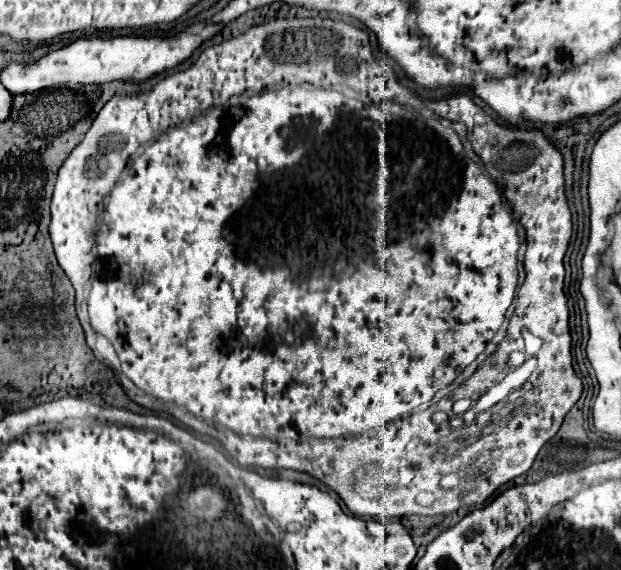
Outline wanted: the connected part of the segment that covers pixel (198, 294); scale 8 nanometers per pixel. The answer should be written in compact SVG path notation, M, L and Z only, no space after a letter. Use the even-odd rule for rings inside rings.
M280 17L280 19L272 19L272 21L266 21L266 23L262 23L262 25L254 25L254 27L250 27L250 29L248 29L248 31L246 31L246 33L242 33L242 35L238 35L238 37L232 37L232 39L226 39L226 41L222 41L222 43L218 43L218 45L212 45L212 47L208 47L208 49L204 49L204 51L202 51L202 53L200 53L200 57L198 57L198 61L194 61L194 63L192 63L192 65L190 65L190 67L188 67L188 69L186 69L186 71L180 71L180 73L172 73L172 75L166 75L166 77L164 77L164 79L160 79L160 81L158 81L158 83L156 83L156 85L154 85L154 87L152 87L152 89L150 89L150 91L148 91L148 93L140 93L140 95L114 95L114 97L112 97L112 99L110 99L110 101L108 101L108 103L106 103L106 105L104 105L104 107L102 107L102 109L100 109L100 113L98 113L98 115L96 115L96 119L94 119L94 123L92 123L92 127L90 127L90 129L88 129L88 131L86 131L86 135L84 135L84 139L82 139L82 143L78 143L78 145L76 145L76 147L74 147L74 149L72 149L72 153L70 153L70 155L68 155L68 157L66 157L66 161L64 161L64 163L62 163L62 167L60 167L60 169L58 169L58 177L56 177L56 185L54 185L54 193L52 193L52 205L50 205L50 227L48 227L48 231L50 231L50 239L52 239L52 245L54 245L54 253L56 253L56 259L58 259L58 263L59 263L59 265L60 265L60 266L61 266L61 267L62 267L62 269L63 269L63 270L64 270L64 272L65 272L65 273L66 273L66 275L67 275L67 277L68 277L68 278L69 278L69 279L70 279L70 281L71 281L71 283L72 283L72 285L73 285L73 288L74 288L74 289L75 289L75 292L76 292L76 293L75 293L75 300L76 300L76 301L78 301L78 303L84 303L84 301L86 301L86 311L88 311L88 321L90 321L90 323L92 323L92 327L94 327L94 329L96 329L96 331L98 331L98 333L100 333L100 335L104 335L104 337L106 337L106 339L108 339L108 341L110 341L110 343L112 343L112 347L114 347L114 351L116 351L116 355L118 355L118 359L120 359L120 365L122 365L122 373L124 373L124 375L126 375L126 377L128 377L128 379L130 379L130 381L132 381L132 383L134 383L134 385L136 385L136 387L140 387L140 389L142 389L142 391L144 391L144 393L148 393L148 395L154 395L154 397L158 397L158 399L164 399L164 401L172 401L172 405L178 405L178 407L180 407L180 405L182 405L182 407L186 407L186 409L188 409L188 413L190 413L190 415L192 415L192 417L196 417L196 419L202 419L202 425L198 425L198 431L196 431L196 429L192 429L192 427L188 427L188 423L186 423L186 421L184 421L184 429L183 429L183 428L182 428L182 429L181 429L181 428L180 428L180 435L176 435L176 439L172 439L172 441L178 441L178 443L180 443L180 445L182 445L182 451L184 451L184 447L196 447L196 453L198 453L198 457L200 457L200 459L198 459L198 463L202 463L202 461L208 461L208 459L210 459L210 457L212 457L212 459L214 459L214 461L216 461L216 471L226 471L226 473L228 473L228 475L230 475L230 479L232 479L232 485L234 485L234 491L236 491L236 495L238 495L238 511L240 511L240 515L242 515L242 519L244 519L244 523L248 523L248 525L250 525L250 527L252 527L252 529L254 529L254 531L256 531L256 535L258 535L258 537L262 537L262 539L266 539L266 541L270 541L270 539L272 539L272 541L274 541L274 543L276 543L276 541L278 541L278 547L280 547L280 551L281 551L281 545L288 545L288 543L286 543L286 541L284 541L284 527L280 527L280 525L278 525L278 521L276 521L276 519L272 519L272 517L270 517L270 515L268 515L268 513L266 513L266 509L264 509L264 505L262 505L262 503L260 503L260 501L258 501L258 499L256 499L256 497L254 497L254 493L252 493L252 489L250 489L250 487L248 487L248 485L246 485L246 483L244 483L244 481L242 481L242 479L240 479L240 477L238 477L238 469L248 469L248 473L250 473L250 471L254 471L254 473L258 473L258 475L259 475L259 474L260 474L260 475L261 475L261 473L262 473L262 474L263 474L263 473L264 473L264 470L265 470L265 469L271 469L271 470L273 470L273 471L275 471L275 472L277 472L277 471L279 471L279 470L282 470L282 469L296 469L296 471L304 471L304 473L310 473L310 475L312 475L312 477L316 477L316 479L320 479L320 481L322 481L322 483L326 483L326 485L328 485L328 487L330 487L330 489L334 489L334 491L336 491L336 493L338 493L338 495L340 495L340 497L342 497L342 501L344 501L344 503L346 503L346 507L348 507L348 509L350 509L350 511L352 511L352 513L354 513L354 515L360 515L360 517L369 517L369 518L376 518L376 519L379 519L379 520L382 520L382 519L392 519L392 517L404 517L404 515L446 515L446 513L454 513L454 511L458 511L458 509L460 509L460 507L470 507L470 505L482 505L482 503L484 503L484 501L486 501L486 499L488 499L488 497L492 497L492 495L494 495L494 493L496 493L496 491L498 491L498 487L502 487L502 485L504 485L504 483L508 483L508 481L510 481L510 479L514 479L514 477L518 477L518 475L522 475L522 473L526 473L526 471L528 471L528 469L530 469L530 467L532 467L532 463L534 463L534 459L536 459L536 455L538 455L538 451L540 451L540 449L542 449L542 445L544 445L544 443L548 443L548 441L550 441L550 439L552 439L552 437L554 437L554 435L556 435L556 433L558 433L558 429L560 429L560 425L562 425L562 421L564 421L564 415L566 415L566 413L568 413L568 411L570 411L570 409L572 409L572 405L574 405L574 403L576 403L576 401L578 401L578 399L580 399L580 395L582 395L582 392L583 392L583 384L582 384L582 381L580 381L580 379L578 379L578 377L576 377L576 373L575 373L575 371L574 371L574 368L573 368L573 357L572 357L572 352L571 352L571 350L572 350L572 337L571 337L571 331L570 331L570 327L569 327L569 317L570 317L570 313L569 313L569 309L568 309L568 298L567 298L567 296L566 296L566 293L564 293L564 263L562 263L562 257L564 257L564 251L566 251L566 249L568 249L568 243L570 243L570 237L572 237L572 215L570 215L570 209L568 209L568 201L566 201L566 191L564 191L564 157L562 157L562 153L560 153L560 151L558 151L558 149L556 149L556 147L554 147L554 145L552 145L552 141L548 141L548 139L546 139L546 137L544 137L544 133L542 133L542 131L540 131L540 129L534 129L534 127L528 127L528 129L518 129L518 127L506 127L506 125L500 125L500 123L496 123L496 121L494 121L494 119L492 119L492 117L490 117L490 115L486 115L486 113L482 113L482 109L480 109L480 107L478 107L478 105L476 105L476 103L474 103L474 101L472 101L472 99L470 99L470 97L468 97L468 95L462 95L462 93L458 93L458 95L452 95L452 97L447 97L447 98L444 98L444 99L440 99L440 100L429 100L429 99L424 99L424 98L422 98L422 97L419 97L419 96L418 96L418 95L416 95L416 93L414 93L414 91L410 91L410 89L406 89L406 87L404 87L404 85L402 85L402 83L400 83L400 81L398 81L398 77L396 77L396 73L394 73L394 71L392 71L392 69L390 69L390 67L386 67L386 65L382 65L382 63L380 63L380 61L376 61L376 59L374 59L374 51L372 51L372 45L370 45L370 39L368 39L368 33L366 33L366 31L362 31L362 29L358 29L358 27L354 27L354 25L350 25L350 23L344 23L344 21L332 21L332 19L324 19L324 17L310 17L310 19L296 19L296 17L286 17L286 19L282 19L282 17ZM316 59L338 59L338 61L342 61L342 59L344 59L344 61L346 61L346 65L348 65L348 67L344 67L344 73L348 73L348 75L350 75L350 77L356 77L356 85L354 85L354 89L352 89L352 87L348 87L348 85L342 85L342 87L324 87L324 79L322 79L322 75L320 75L320 71L318 71L318 73L312 73L312 71L308 71L308 69L304 69L304 67L296 67L296 69L290 69L290 71L292 71L292 73L290 73L290 75L288 75L288 79L284 79L284 81L278 81L278 83L274 83L274 81L276 81L276 77L274 77L274 73L276 73L276 69L278 69L278 67L280 67L280 65L282 65L282 63L306 63L306 61L316 61ZM448 143L452 143L452 175L448 175ZM475 152L476 152L476 155L478 155L478 157L480 157L480 159L482 159L482 163L484 163L484 165L486 165L486 167L490 167L490 169L494 169L494 171L488 171L488 173L490 173L490 175L492 175L492 177L494 177L494 178L492 178L492 177L488 177L488 175L487 175L487 174L486 174L486 173L484 173L484 169L482 169L482 167L480 167L480 165L479 165L479 164L478 164L478 163L476 163L476 162L474 162L474 161L473 161L473 160L472 160L472 156L473 156L473 155L474 155L474 154L475 154ZM364 169L366 169L366 173L368 173L368 175L366 175L366 181L368 181L368 183L366 183L366 187L368 187L368 189L370 189L370 191L366 191L366 195L362 195L362 175L364 175ZM98 215L100 215L100 219L98 219L98 233L96 233L96 251L98 251L98 257L100 257L100 261L99 261L99 258L95 258L95 257L96 257L96 256L93 256L93 255L90 255L90 249L92 249L92 245L94 245L94 231L96 231L96 217L98 217ZM520 241L521 241L521 244L524 244L524 243L527 243L527 242L528 242L528 251L526 251L526 259L524 259L524 273L526 273L526 277L524 277L524 283L522 283L522 287L520 287L520 289L518 289L518 293L516 293L516 279L518 279L518 269L516 269L516 257L518 257L518 249L520 249ZM376 263L378 263L378 265L380 265L380 267L382 267L382 269L384 269L384 271L376 271ZM514 297L518 297L518 307L516 307L516 311L514 311L514 315L517 315L517 316L515 316L515 317L514 317L514 318L513 318L513 319L511 319L511 320L510 320L510 322L509 322L509 327L508 327L508 330L507 330L507 334L506 334L506 336L505 336L505 338L504 338L504 339L503 339L503 340L502 340L502 341L501 341L501 343L500 343L500 344L499 344L499 345L498 345L498 348L508 348L508 352L507 352L507 354L508 354L508 353L510 353L510 352L512 352L512 351L515 351L515 350L520 350L520 351L523 351L523 350L524 350L524 347L525 347L525 343L524 343L524 339L523 339L523 335L522 335L522 330L523 330L523 329L526 329L526 331L530 331L530 333L532 333L532 335L536 335L536 337L540 337L540 339L542 339L542 341L544 341L544 343L542 343L542 349L540 349L540 351L538 351L538 365L540 365L540 355L548 355L548 347L552 347L552 355L548 355L548 367L540 367L540 371L538 371L538 377L536 377L536 381L534 381L534 387L536 387L536 389L538 389L538 391L540 391L540 403L538 403L538 405L534 405L534 391L528 391L528 393L524 393L524 397L528 397L528 399L524 399L524 403L520 403L520 407L516 407L516 409L514 409L514 415L508 415L508 417L498 417L498 419L496 419L496 427L494 427L494 425L492 425L492 431L488 431L488 429L480 429L480 427L474 427L474 431L472 431L472 429L470 429L470 427L462 427L462 429L450 429L450 427L448 427L448 424L449 424L449 422L448 422L448 421L447 421L447 422L443 422L443 423L440 423L440 424L438 424L438 423L435 423L435 422L434 422L434 421L432 421L432 420L431 420L431 419L430 419L430 418L429 418L429 419L428 419L428 418L426 418L426 416L428 416L428 413L427 413L427 412L426 412L426 411L428 411L428 410L429 410L429 408L430 408L430 409L431 409L431 407L433 407L433 406L434 406L434 404L435 404L435 403L437 403L437 402L439 402L439 401L440 401L440 400L441 400L441 399L442 399L442 398L444 398L444 397L447 397L447 396L448 396L448 395L449 395L449 394L450 394L450 393L451 393L451 392L452 392L452 391L453 391L453 390L454 390L454 389L455 389L455 388L456 388L456 386L458 386L458 384L459 384L459 383L460 383L460 381L459 381L459 380L457 380L457 378L456 378L456 377L459 377L459 376L460 376L460 374L461 374L461 373L462 373L462 371L464 371L464 369L466 369L466 368L469 368L469 367L470 367L470 365L471 365L471 364L472 364L472 361L474 361L474 359L476 359L476 357L478 357L478 355L480 355L480 353L482 353L482 351L484 351L484 349L486 349L486 343L488 343L488 341L492 341L492 337L494 337L494 335L496 335L496 333L498 333L498 329L500 329L500 325L502 325L502 323L504 323L504 315L506 315L506 307L510 307L510 305L512 305L512 301L514 301ZM400 411L410 411L410 413L408 413L408 414L405 414L405 415L403 415L403 416L402 416L402 417L400 417ZM456 441L462 441L462 445L464 445L464 443L472 443L472 445L468 445L468 447L464 447L464 449L462 449L462 451L460 451L460 457L458 457L458 453L456 453L456 449L454 449L454 445L456 445ZM452 457L458 457L458 459L454 459L454 463L456 463L456 465L458 465L458 461L460 461L460 467L462 467L462 461L464 461L464 465L466 465L466 463L468 463L468 467L470 467L470 469L468 469L468 471L454 471L454 463L452 463L452 469L450 469L450 459L452 459ZM422 493L430 493L430 497L428 497L428 499L426 499L426 503L420 503L420 495L422 495Z

